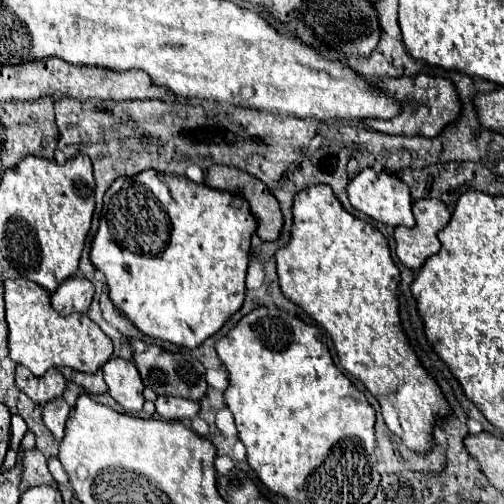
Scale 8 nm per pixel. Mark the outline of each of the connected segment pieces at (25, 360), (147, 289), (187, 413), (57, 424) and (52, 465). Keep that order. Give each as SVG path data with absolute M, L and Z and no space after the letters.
M26 278L6 280L4 288L6 322L10 328L10 358L16 364L26 366L34 376L42 376L46 370L62 366L94 374L110 360L112 340L86 314L60 316L50 304L50 294Z
M144 170L132 178L118 178L106 192L90 260L104 272L114 306L122 310L140 332L178 346L198 348L206 338L216 334L244 302L244 280L254 232L256 218L242 196L196 184L184 176Z
M158 396L156 398L156 412L164 420L182 420L182 418L194 418L198 414L200 406L198 402L174 398L174 396Z
M54 398L52 402L48 402L42 410L44 414L44 422L48 426L48 430L54 434L56 440L64 438L64 430L66 430L66 420L70 414L70 406L66 404L64 398Z
M57 457L48 461L48 468L56 483L60 484L69 481L65 469Z

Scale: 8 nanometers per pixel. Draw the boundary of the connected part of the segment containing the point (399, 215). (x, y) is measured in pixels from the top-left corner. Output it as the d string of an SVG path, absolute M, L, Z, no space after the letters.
M364 168L350 180L348 200L358 212L374 218L376 222L390 224L390 226L408 226L408 228L412 228L416 224L414 216L412 216L410 188L396 174L386 174L386 172L378 174L372 168Z

